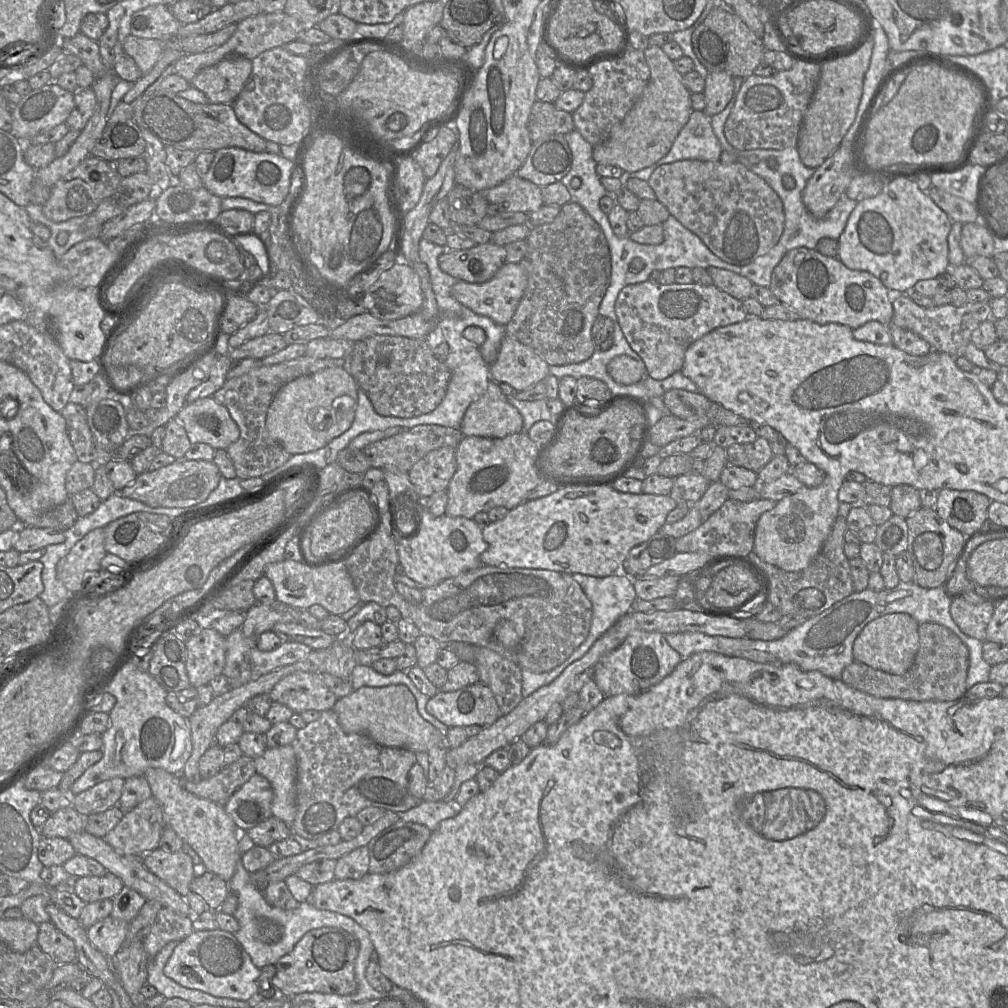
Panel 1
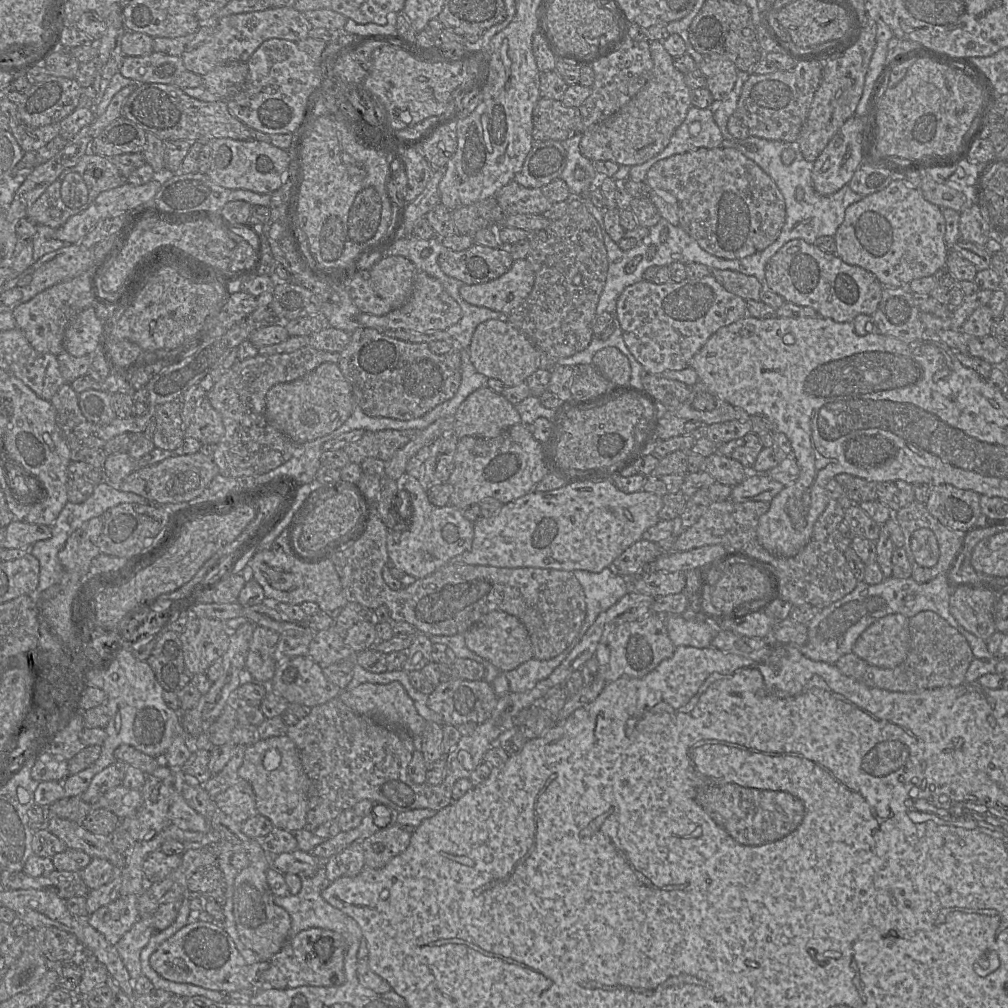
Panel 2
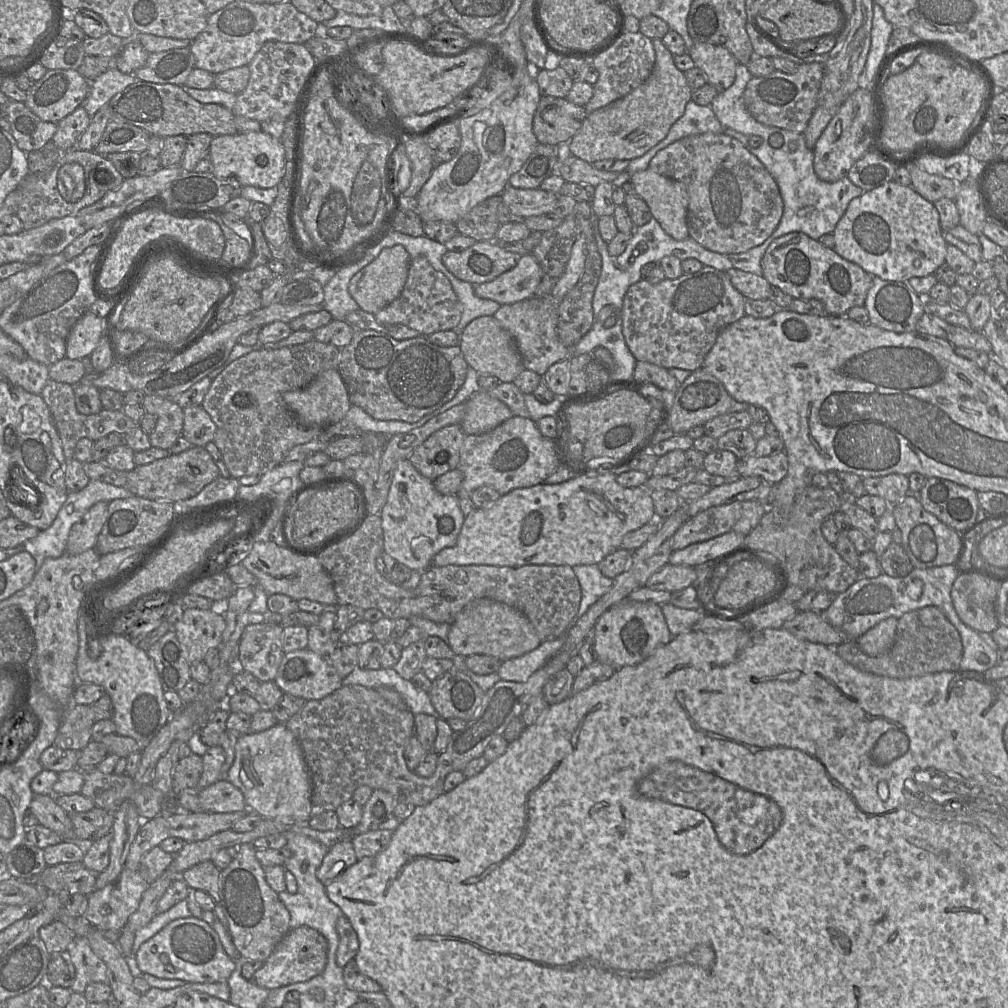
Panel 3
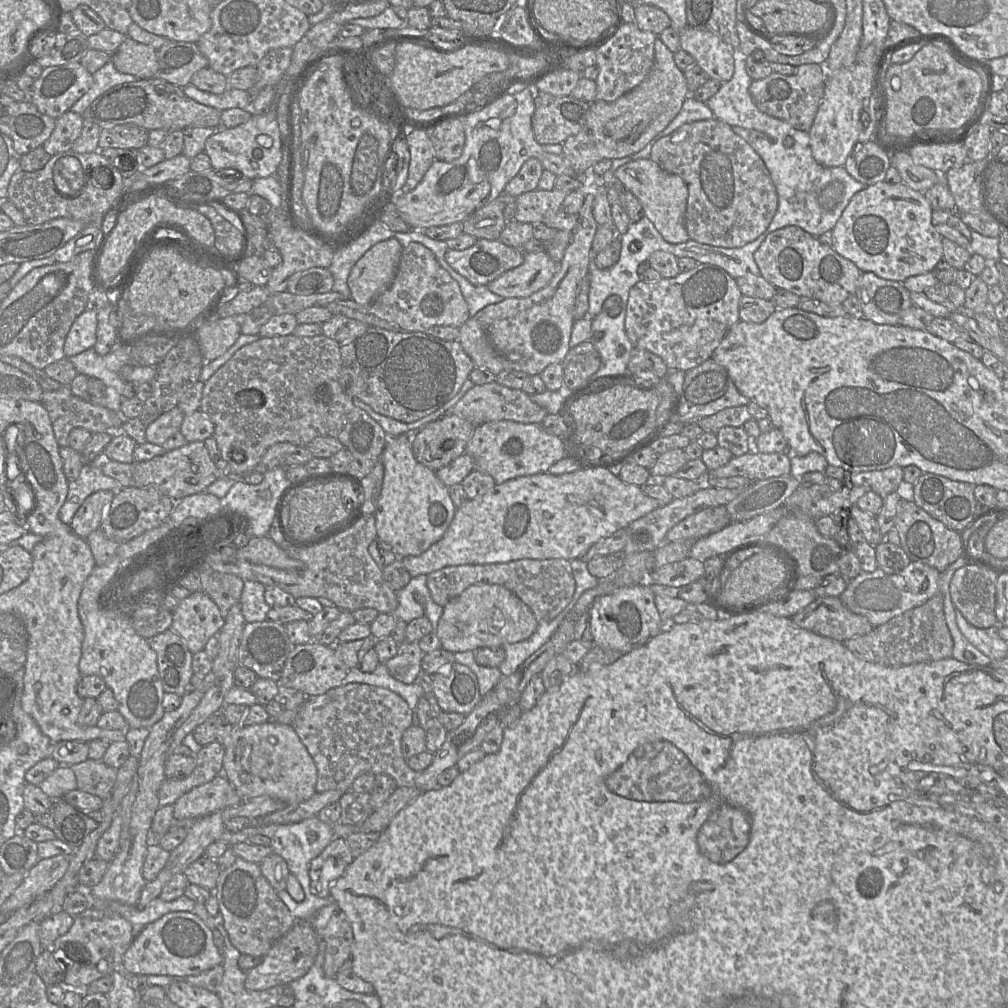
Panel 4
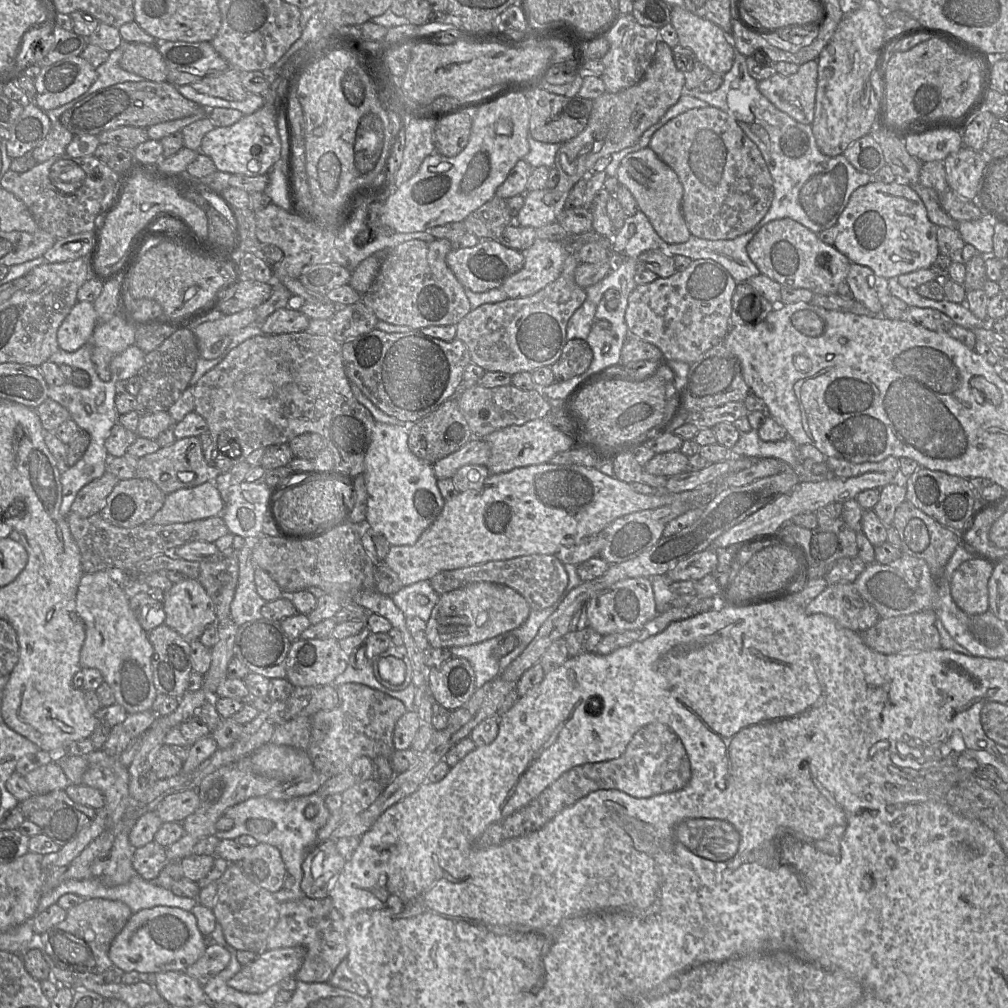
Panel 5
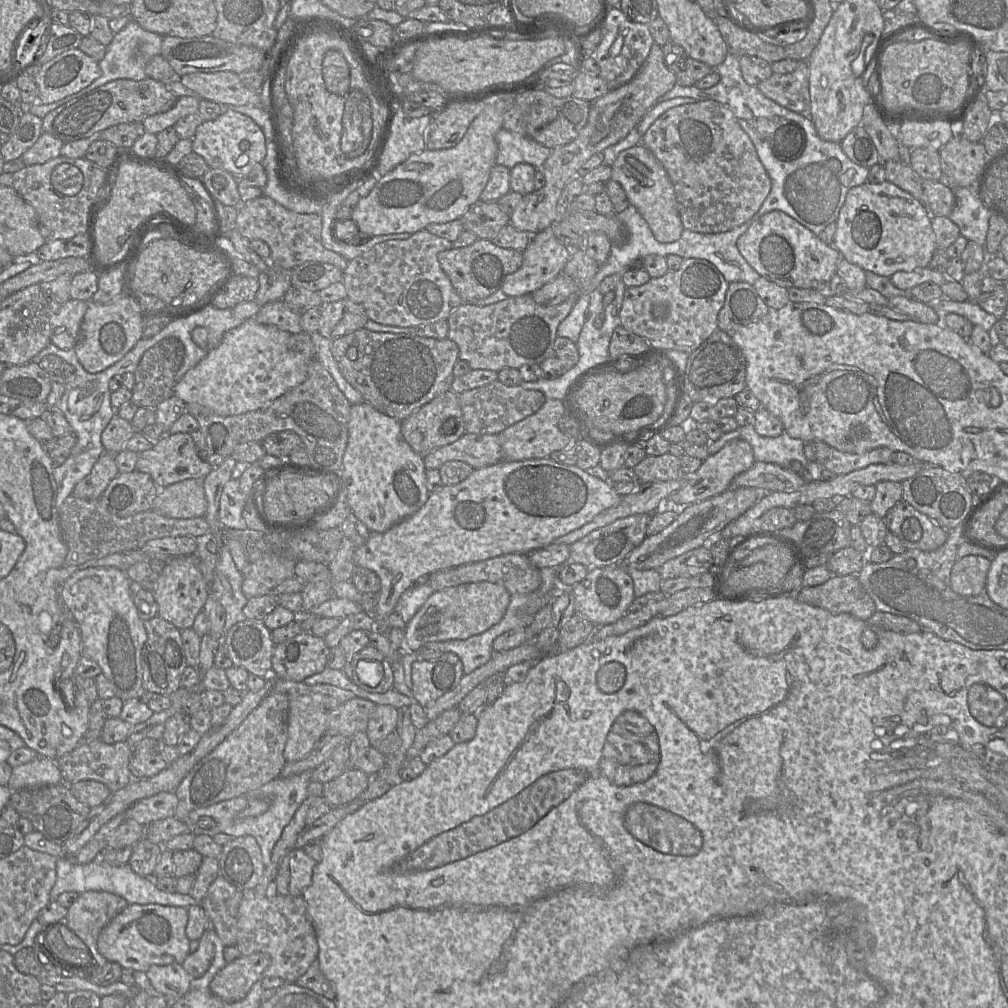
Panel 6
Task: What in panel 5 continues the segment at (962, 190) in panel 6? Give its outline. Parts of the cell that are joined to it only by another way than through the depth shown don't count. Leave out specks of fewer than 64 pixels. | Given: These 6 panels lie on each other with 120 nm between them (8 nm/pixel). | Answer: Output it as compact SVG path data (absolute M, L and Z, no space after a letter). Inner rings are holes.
M985 213L976 220L960 221L956 230L963 241L974 246L980 255L993 254L994 222Z

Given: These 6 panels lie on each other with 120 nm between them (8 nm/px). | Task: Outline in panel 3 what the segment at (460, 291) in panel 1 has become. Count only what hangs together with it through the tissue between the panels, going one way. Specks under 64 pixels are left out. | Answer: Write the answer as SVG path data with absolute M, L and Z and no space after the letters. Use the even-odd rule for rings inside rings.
M532 253L518 257L516 265L495 279L474 286L475 294L500 305L532 297L542 279L542 268Z

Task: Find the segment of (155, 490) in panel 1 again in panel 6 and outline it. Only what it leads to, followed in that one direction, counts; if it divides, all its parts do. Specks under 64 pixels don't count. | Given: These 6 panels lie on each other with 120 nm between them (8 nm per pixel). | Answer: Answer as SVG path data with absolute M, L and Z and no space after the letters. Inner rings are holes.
M188 432L166 434L151 449L138 453L136 463L136 470L149 474L160 489L186 479L202 480L212 469L199 457L195 441Z

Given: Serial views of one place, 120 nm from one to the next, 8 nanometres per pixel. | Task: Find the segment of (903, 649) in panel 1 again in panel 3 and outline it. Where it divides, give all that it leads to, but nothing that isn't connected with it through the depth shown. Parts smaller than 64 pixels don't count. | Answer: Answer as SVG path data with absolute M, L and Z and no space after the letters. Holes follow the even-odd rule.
M890 616L878 622L858 639L860 649L869 656L880 656L894 644L898 618Z

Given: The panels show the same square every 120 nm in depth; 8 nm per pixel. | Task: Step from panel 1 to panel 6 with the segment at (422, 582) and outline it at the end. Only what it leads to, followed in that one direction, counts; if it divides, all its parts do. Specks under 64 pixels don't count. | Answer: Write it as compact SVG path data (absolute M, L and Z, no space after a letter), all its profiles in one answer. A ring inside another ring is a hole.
M366 402L351 406L348 429L348 443L338 471L348 504L351 512L366 525L370 532L386 532L417 513L429 498L423 457L417 454L403 438L399 420L379 412Z

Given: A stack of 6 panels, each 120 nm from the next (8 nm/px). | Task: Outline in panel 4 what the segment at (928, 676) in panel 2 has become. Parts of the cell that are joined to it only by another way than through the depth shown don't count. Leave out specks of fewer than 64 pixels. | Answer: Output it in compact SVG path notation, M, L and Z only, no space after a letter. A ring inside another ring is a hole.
M935 594L923 605L907 610L874 627L869 633L845 640L845 647L856 657L887 667L899 667L953 657L953 639L947 626L943 595Z

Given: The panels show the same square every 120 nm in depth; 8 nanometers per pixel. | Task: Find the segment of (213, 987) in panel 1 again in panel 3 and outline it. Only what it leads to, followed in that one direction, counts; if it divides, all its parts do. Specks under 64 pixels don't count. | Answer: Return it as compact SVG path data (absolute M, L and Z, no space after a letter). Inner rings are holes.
M192 915L170 922L144 942L133 958L133 968L137 973L195 983L227 982L235 967L212 926Z

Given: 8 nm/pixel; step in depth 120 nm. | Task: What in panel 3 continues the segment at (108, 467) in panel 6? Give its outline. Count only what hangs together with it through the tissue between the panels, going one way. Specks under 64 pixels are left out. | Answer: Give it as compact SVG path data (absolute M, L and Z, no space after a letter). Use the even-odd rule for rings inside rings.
M108 502L95 503L70 529L66 552L80 554L95 547L97 537L106 520Z

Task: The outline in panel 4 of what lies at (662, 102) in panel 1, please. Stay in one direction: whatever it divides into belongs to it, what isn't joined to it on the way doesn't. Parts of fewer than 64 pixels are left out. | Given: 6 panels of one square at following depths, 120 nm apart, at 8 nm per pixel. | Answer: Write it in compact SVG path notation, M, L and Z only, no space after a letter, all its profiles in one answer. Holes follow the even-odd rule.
M658 37L654 43L654 65L645 80L615 101L592 102L582 129L563 142L562 155L574 168L577 177L590 179L590 171L597 162L622 158L642 150L676 117L690 94L684 73L674 61L674 53Z

